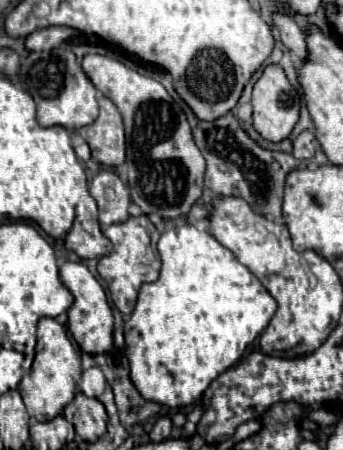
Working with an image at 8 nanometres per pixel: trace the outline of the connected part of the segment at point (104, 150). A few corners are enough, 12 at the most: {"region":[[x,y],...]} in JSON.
{"region":[[99,93],[97,121],[79,135],[105,167],[125,161],[121,113]]}

